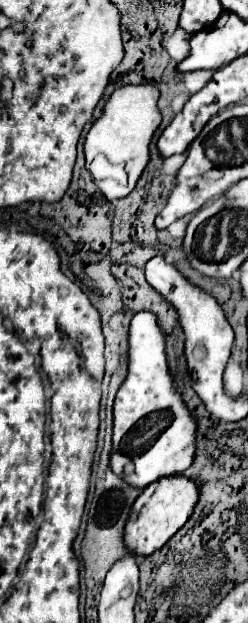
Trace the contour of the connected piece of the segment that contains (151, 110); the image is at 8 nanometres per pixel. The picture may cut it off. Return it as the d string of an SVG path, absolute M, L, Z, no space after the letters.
M124 86L124 88L118 88L110 96L102 118L98 122L94 122L94 126L90 128L90 132L86 136L86 142L84 142L86 160L92 160L96 154L104 154L110 162L124 162L126 164L126 174L128 174L128 184L126 186L120 186L114 180L96 182L98 190L106 196L108 202L114 202L118 198L128 196L134 190L136 180L140 178L142 170L148 164L148 154L150 154L148 144L150 144L156 128L162 122L160 110L156 106L158 96L160 96L160 92L154 86Z

